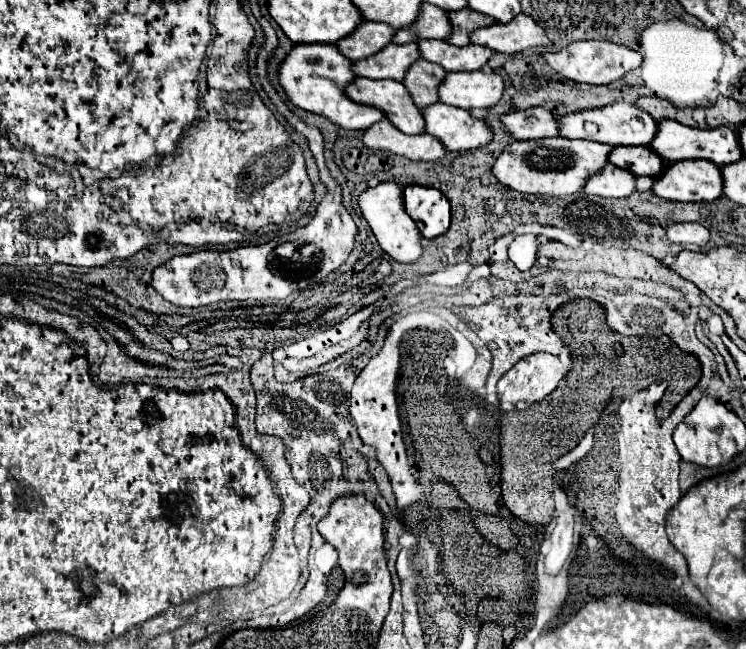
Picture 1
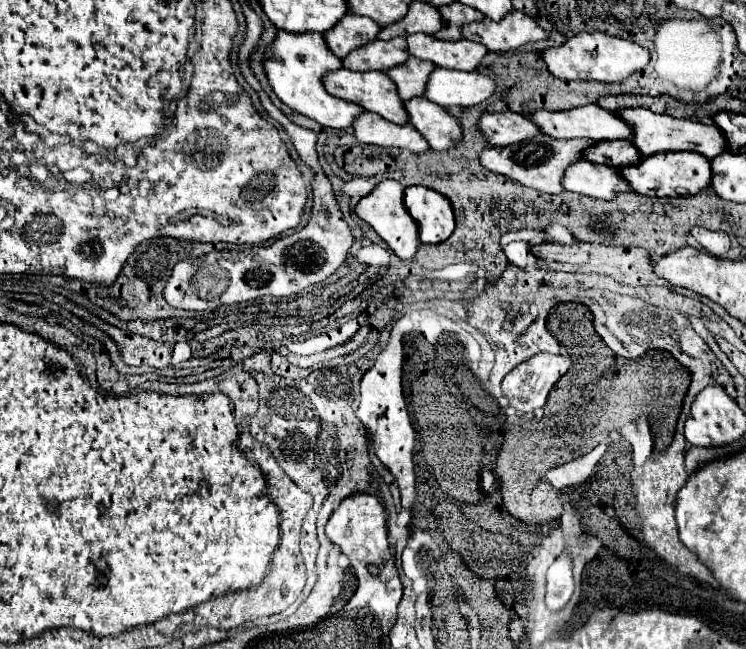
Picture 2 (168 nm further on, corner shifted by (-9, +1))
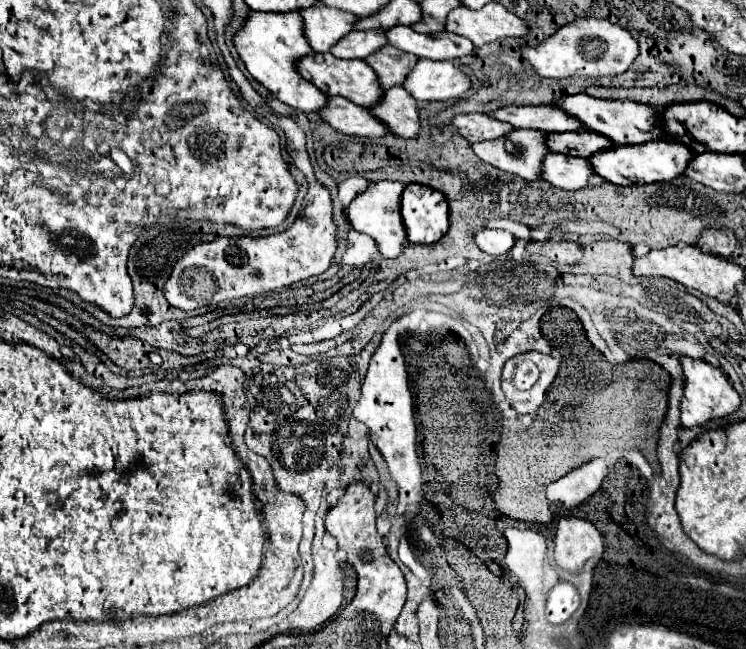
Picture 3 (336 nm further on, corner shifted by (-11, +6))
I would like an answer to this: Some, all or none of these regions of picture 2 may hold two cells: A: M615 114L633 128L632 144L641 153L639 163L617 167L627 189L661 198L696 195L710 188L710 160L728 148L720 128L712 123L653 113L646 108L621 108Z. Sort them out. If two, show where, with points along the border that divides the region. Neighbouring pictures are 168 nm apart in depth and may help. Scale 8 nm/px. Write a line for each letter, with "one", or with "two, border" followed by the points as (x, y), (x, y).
A: two, border (641, 156), (659, 151), (693, 150), (709, 160)

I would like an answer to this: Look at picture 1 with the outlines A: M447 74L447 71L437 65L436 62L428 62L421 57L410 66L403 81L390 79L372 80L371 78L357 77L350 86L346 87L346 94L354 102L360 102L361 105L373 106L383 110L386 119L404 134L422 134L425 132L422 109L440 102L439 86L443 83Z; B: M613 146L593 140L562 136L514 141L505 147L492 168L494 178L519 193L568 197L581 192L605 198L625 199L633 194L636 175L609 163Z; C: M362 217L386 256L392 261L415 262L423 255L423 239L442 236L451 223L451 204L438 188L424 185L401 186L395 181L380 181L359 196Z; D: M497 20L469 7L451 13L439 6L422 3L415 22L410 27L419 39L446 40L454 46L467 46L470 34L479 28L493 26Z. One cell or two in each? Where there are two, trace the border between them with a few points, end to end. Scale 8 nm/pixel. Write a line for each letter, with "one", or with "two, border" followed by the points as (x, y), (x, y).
A: two, border (403, 81), (402, 84), (409, 92), (412, 100), (421, 109)
B: two, border (609, 163), (585, 183), (584, 191)
C: two, border (404, 187), (402, 189), (404, 209), (424, 238)
D: two, border (448, 13), (451, 33), (445, 39)

